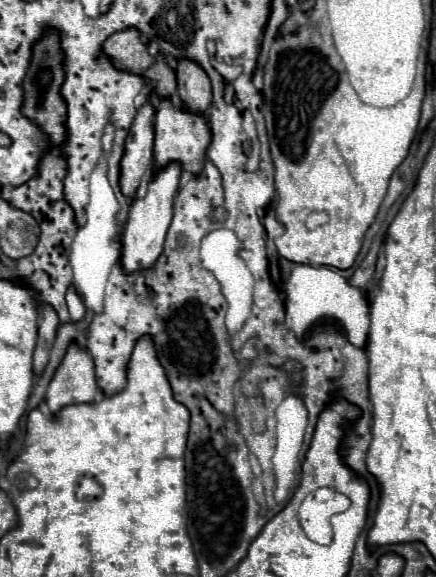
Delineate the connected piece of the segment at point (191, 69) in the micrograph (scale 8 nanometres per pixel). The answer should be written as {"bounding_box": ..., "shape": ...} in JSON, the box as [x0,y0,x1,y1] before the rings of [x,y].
{"bounding_box":[176,60,212,112],"shape":[[[180,60],[176,68],[178,92],[186,108],[192,112],[206,112],[212,102],[212,84],[208,74],[192,60]]]}

